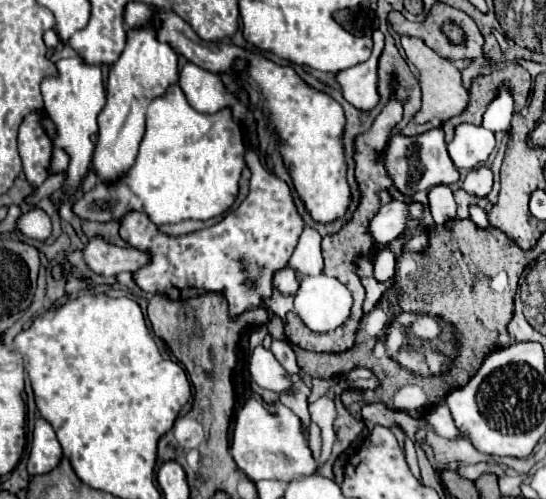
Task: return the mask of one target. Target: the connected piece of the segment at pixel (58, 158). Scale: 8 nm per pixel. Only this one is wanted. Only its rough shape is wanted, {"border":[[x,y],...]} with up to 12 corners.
{"border":[[57,148],[49,162],[49,174],[65,170],[69,156]]}

